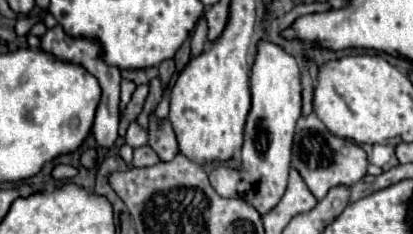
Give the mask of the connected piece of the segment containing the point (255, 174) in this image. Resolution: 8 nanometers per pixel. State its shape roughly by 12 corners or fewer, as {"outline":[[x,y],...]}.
{"outline":[[260,41],[242,167],[214,167],[222,197],[260,215],[286,193],[300,69]]}

